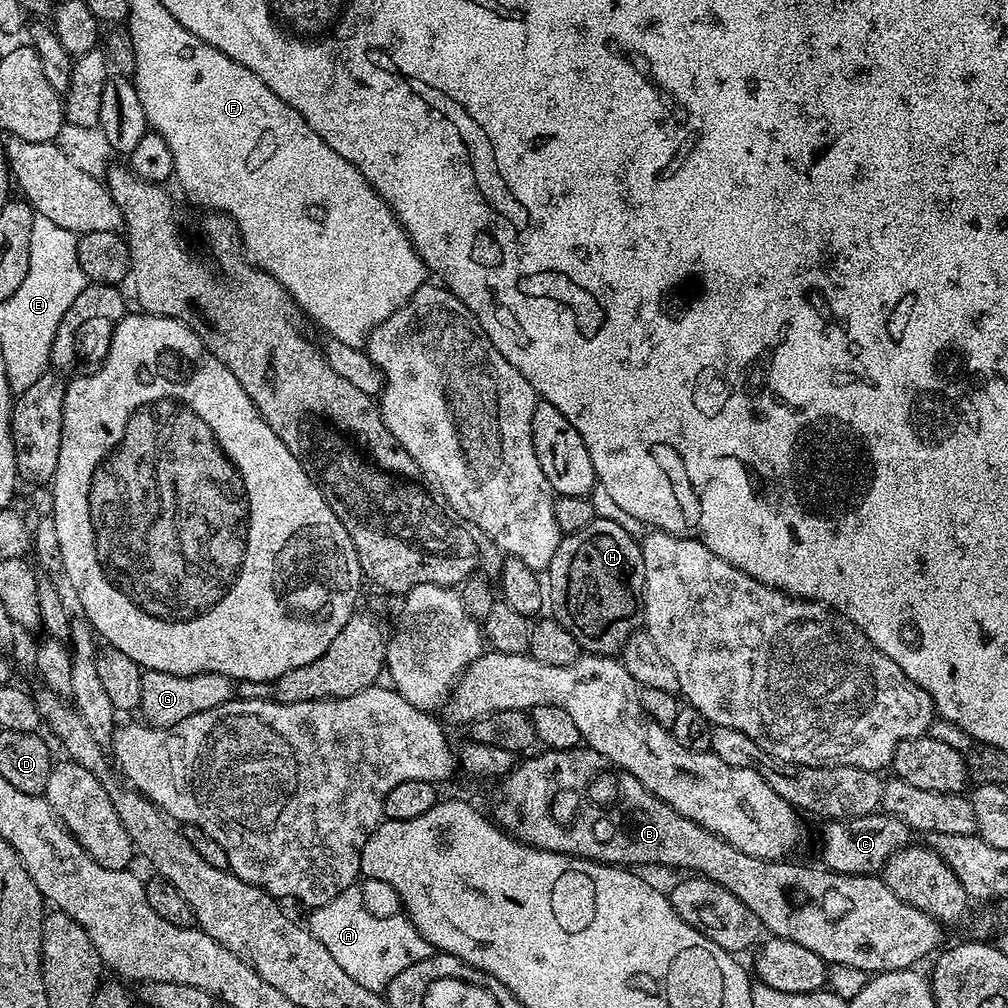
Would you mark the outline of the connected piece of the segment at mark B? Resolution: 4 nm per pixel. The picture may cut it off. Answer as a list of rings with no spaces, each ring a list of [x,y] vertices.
[[[587,746],[571,748],[570,750],[537,751],[535,754],[521,759],[516,767],[507,776],[503,777],[502,783],[499,783],[502,785],[498,788],[502,794],[496,794],[492,798],[491,819],[495,820],[501,828],[515,836],[517,840],[528,844],[531,848],[541,848],[547,852],[567,852],[570,856],[580,856],[584,860],[594,860],[602,864],[614,864],[617,866],[665,864],[668,868],[685,868],[685,873],[688,874],[702,875],[708,880],[718,882],[718,886],[728,888],[730,894],[738,897],[747,906],[748,911],[756,917],[759,927],[763,931],[765,928],[768,934],[772,936],[777,936],[783,940],[793,940],[794,942],[798,942],[798,946],[806,946],[806,950],[814,950],[814,954],[818,954],[818,958],[822,958],[824,963],[829,966],[841,964],[844,968],[857,968],[860,972],[868,972],[864,974],[893,972],[894,970],[902,970],[903,968],[916,968],[919,965],[919,960],[926,959],[928,955],[931,957],[945,943],[945,941],[943,942],[945,929],[942,927],[940,921],[934,919],[930,914],[926,914],[922,910],[918,910],[914,906],[902,902],[902,898],[898,898],[894,894],[894,890],[890,890],[890,886],[886,886],[886,882],[879,875],[865,874],[863,876],[851,876],[845,872],[832,872],[829,868],[823,866],[811,868],[808,864],[788,864],[792,862],[789,862],[787,859],[763,860],[762,858],[747,856],[734,846],[730,846],[730,842],[726,842],[720,836],[716,836],[710,830],[706,830],[698,822],[694,822],[690,818],[678,814],[678,810],[674,810],[674,806],[670,806],[666,802],[662,802],[662,798],[650,794],[650,790],[646,790],[646,786],[642,786],[642,782],[638,782],[638,778],[634,778],[634,774],[619,770],[607,770],[608,772],[604,772],[604,768],[606,769],[604,756]]]

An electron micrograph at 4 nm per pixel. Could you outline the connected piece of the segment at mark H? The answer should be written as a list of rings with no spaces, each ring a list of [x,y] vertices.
[[[599,518],[590,522],[590,526],[584,527],[583,530],[561,535],[558,550],[554,550],[554,558],[550,558],[550,566],[546,570],[546,600],[550,605],[550,612],[552,608],[551,615],[562,626],[566,626],[566,630],[570,630],[570,634],[574,634],[574,638],[580,643],[580,647],[585,653],[594,656],[616,656],[623,653],[624,644],[641,627],[644,618],[644,559],[640,549],[640,540],[626,534],[626,530],[622,530],[622,526],[618,526],[618,522]]]

